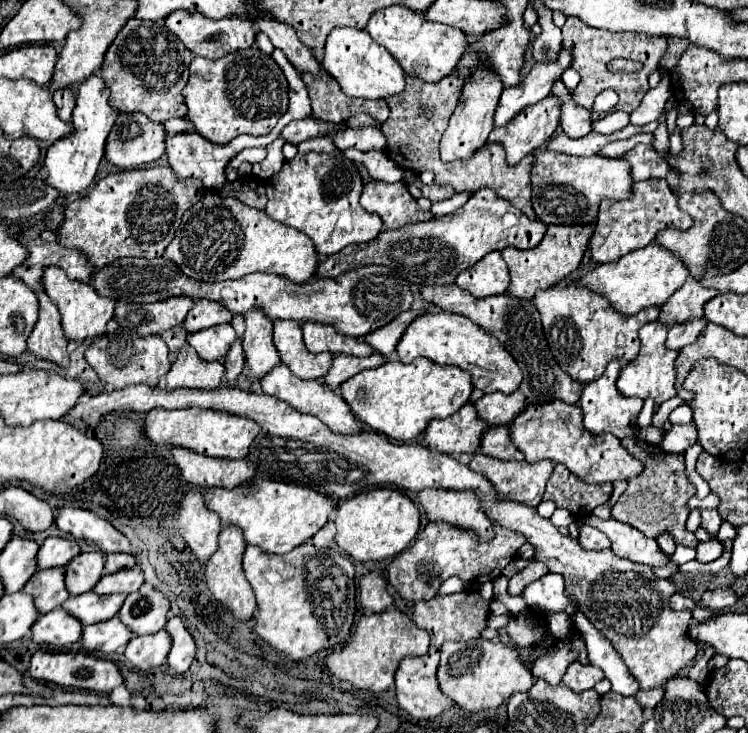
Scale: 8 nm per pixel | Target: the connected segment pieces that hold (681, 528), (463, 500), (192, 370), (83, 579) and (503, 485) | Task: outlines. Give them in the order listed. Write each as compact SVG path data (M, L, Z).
M623 438L621 444L639 458L645 464L645 470L641 476L629 480L627 490L619 498L619 502L611 508L611 516L619 522L627 522L635 526L639 532L643 532L649 538L657 538L663 532L669 532L677 544L685 544L691 548L697 548L697 538L685 528L687 516L689 516L689 506L687 500L695 494L695 486L689 482L685 474L685 458L677 454L667 454L661 452L659 446L645 444L637 438Z
M425 488L417 494L417 502L425 510L429 522L445 520L459 528L475 530L479 534L479 540L483 542L493 538L493 524L481 512L481 506L477 504L477 496L473 496L473 492Z
M183 346L167 372L167 390L175 388L217 388L225 374L225 366L219 360L205 362L191 346Z
M83 552L73 558L67 566L67 590L71 594L85 594L93 590L97 580L101 580L103 576L103 564L105 558L101 552Z
M475 452L471 456L471 462L469 462L469 468L475 470L475 472L481 472L487 480L491 480L495 492L497 492L497 498L501 500L515 500L515 502L521 502L521 504L527 504L527 506L537 506L543 498L543 492L545 492L545 484L553 472L553 462L549 460L543 460L543 462L537 462L537 464L529 464L529 462L517 462L517 460L497 460L497 458L489 458L481 452Z

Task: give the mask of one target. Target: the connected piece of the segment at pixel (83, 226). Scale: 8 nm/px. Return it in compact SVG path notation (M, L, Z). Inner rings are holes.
M155 166L155 168L125 170L125 172L109 174L109 176L105 176L103 180L99 180L95 186L91 186L85 194L81 194L79 198L75 198L75 200L71 200L71 202L65 204L65 208L63 208L63 222L61 222L61 228L59 228L59 232L57 232L57 242L59 242L59 244L65 244L67 248L81 248L81 250L87 254L87 258L95 264L95 268L109 266L109 264L113 264L117 258L125 258L125 256L137 256L137 258L149 258L149 260L151 260L151 258L157 258L157 256L163 256L165 248L167 248L169 242L173 240L175 230L177 230L179 224L181 224L181 216L183 216L183 212L189 210L189 208L203 196L203 192L207 192L207 190L203 188L203 184L201 184L199 180L193 180L193 178L185 178L185 180L181 180L179 176L173 176L173 170L171 170L169 166Z

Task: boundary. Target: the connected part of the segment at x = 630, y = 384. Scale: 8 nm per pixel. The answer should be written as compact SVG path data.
M649 322L639 332L641 338L641 350L635 360L625 364L621 368L617 388L625 396L637 396L637 398L653 398L657 404L663 404L665 400L675 396L675 360L679 356L677 350L669 350L665 346L667 338L667 326L661 322Z

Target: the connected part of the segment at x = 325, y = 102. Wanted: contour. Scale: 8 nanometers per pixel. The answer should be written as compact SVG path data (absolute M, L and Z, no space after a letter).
M301 76L311 98L313 114L325 122L341 124L349 116L359 112L373 116L379 124L383 124L389 116L389 108L385 100L365 100L365 98L351 98L345 96L339 84L329 76Z

